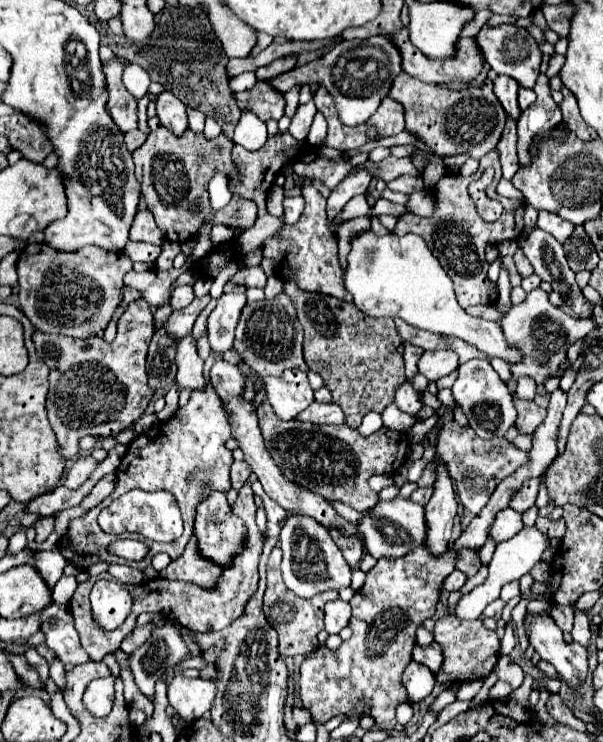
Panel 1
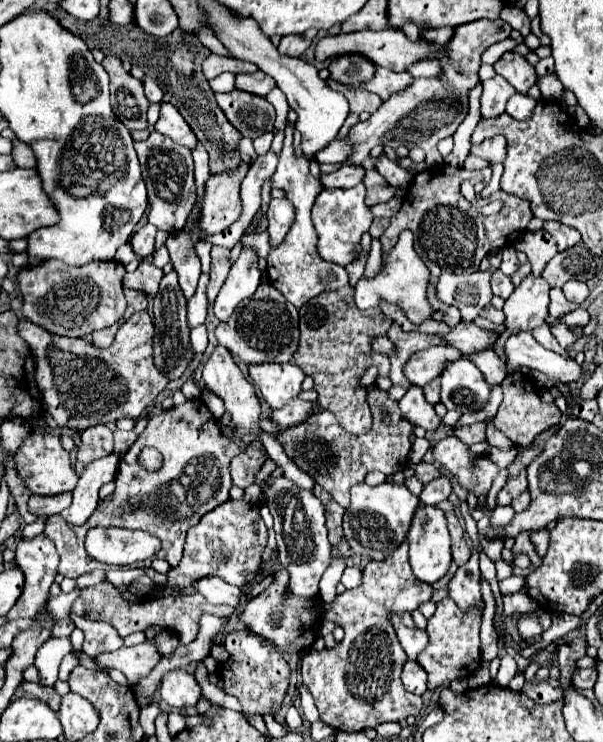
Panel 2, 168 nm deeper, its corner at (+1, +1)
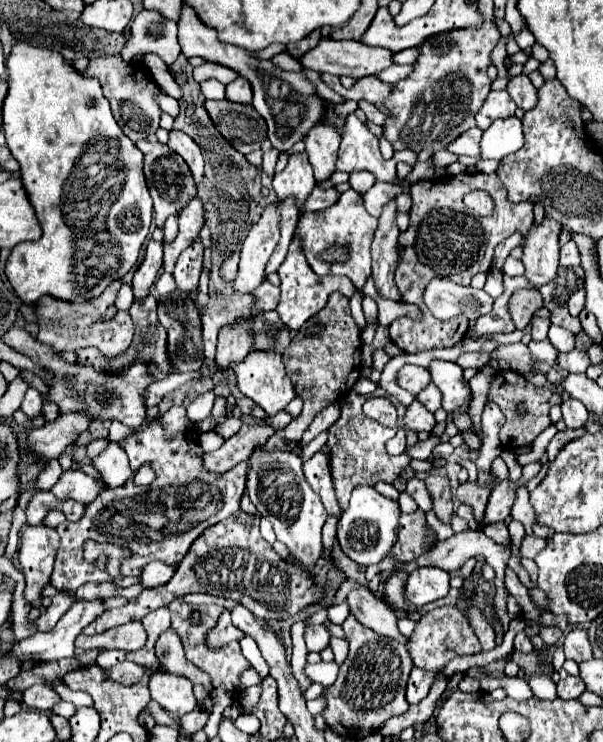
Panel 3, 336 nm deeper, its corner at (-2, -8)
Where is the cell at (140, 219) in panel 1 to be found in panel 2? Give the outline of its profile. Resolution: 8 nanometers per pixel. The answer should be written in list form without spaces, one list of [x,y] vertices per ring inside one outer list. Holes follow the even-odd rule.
[[[147,223],[133,235],[131,247],[133,247],[137,257],[143,259],[143,257],[147,257],[147,255],[151,255],[155,251],[155,233],[157,233],[157,227]]]

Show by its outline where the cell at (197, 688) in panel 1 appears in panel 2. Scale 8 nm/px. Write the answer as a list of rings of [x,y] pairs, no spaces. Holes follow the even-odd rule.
[[[183,669],[165,673],[161,677],[159,693],[161,693],[161,701],[173,709],[195,707],[195,703],[201,697],[201,689],[199,689],[195,677]]]

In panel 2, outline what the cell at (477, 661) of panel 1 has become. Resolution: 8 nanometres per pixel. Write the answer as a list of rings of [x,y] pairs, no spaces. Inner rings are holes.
[[[449,597],[441,599],[437,603],[437,609],[433,617],[427,619],[427,635],[429,643],[427,647],[417,655],[417,663],[427,671],[427,689],[435,689],[443,683],[449,683],[453,679],[471,675],[479,665],[479,625],[481,617],[477,613],[463,613]]]

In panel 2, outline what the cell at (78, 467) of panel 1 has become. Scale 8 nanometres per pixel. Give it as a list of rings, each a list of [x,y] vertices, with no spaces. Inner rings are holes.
[[[95,425],[87,427],[81,431],[81,445],[79,445],[79,455],[77,455],[77,473],[85,469],[87,463],[93,459],[105,457],[113,453],[113,431],[107,425]]]

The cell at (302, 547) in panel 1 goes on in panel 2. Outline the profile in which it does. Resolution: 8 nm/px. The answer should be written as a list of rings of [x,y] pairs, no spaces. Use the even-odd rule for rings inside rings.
[[[275,477],[269,487],[263,491],[265,505],[271,509],[275,519],[275,533],[279,545],[279,563],[291,575],[289,589],[293,595],[317,599],[319,579],[323,571],[331,565],[331,543],[327,539],[325,527],[325,507],[323,503],[307,489],[297,487],[287,477]]]

